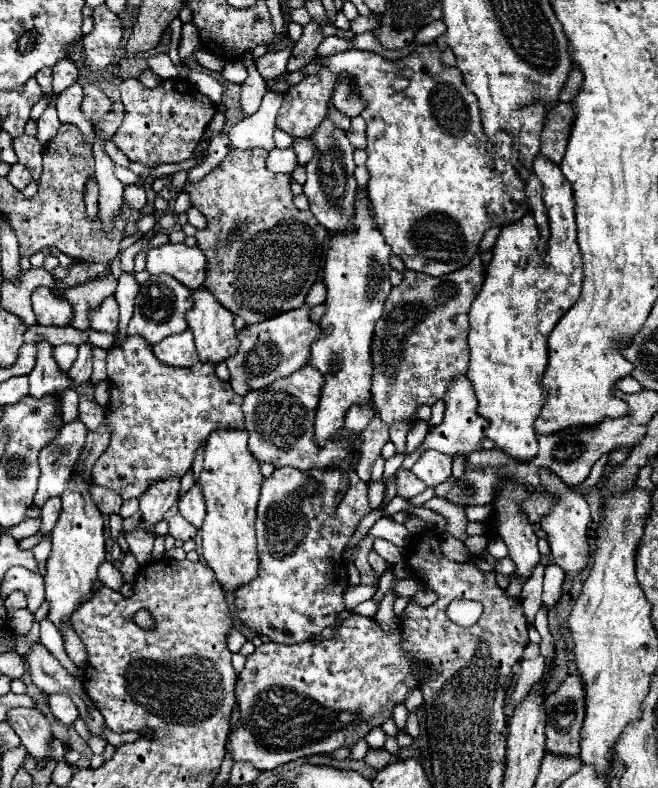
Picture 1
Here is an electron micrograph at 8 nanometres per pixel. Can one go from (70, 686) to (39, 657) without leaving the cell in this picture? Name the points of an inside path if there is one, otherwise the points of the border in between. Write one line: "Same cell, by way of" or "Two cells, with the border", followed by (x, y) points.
Same cell, by way of (61, 673)

